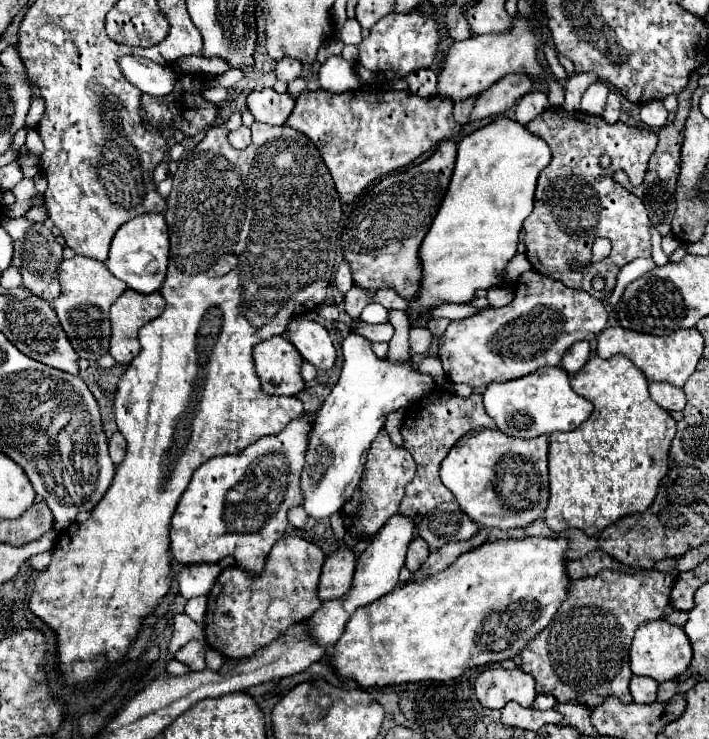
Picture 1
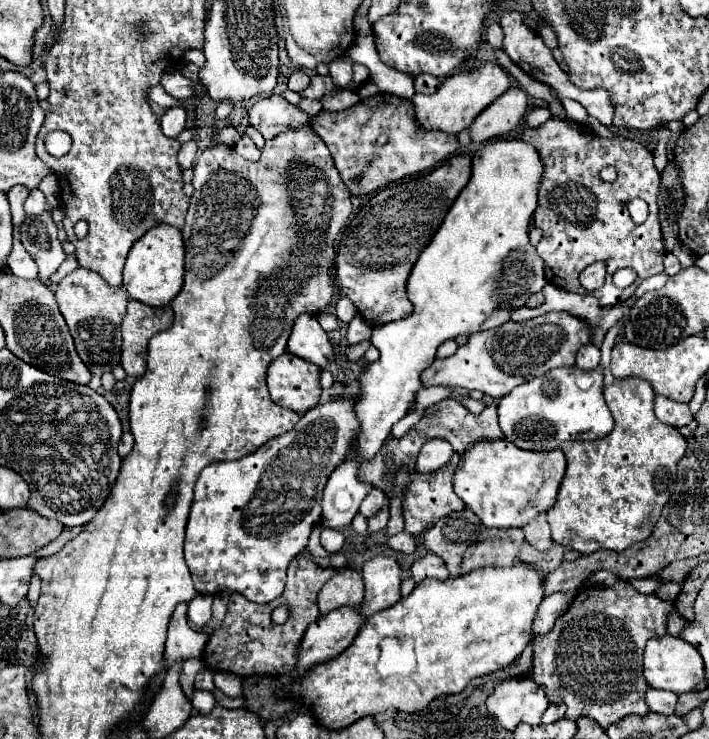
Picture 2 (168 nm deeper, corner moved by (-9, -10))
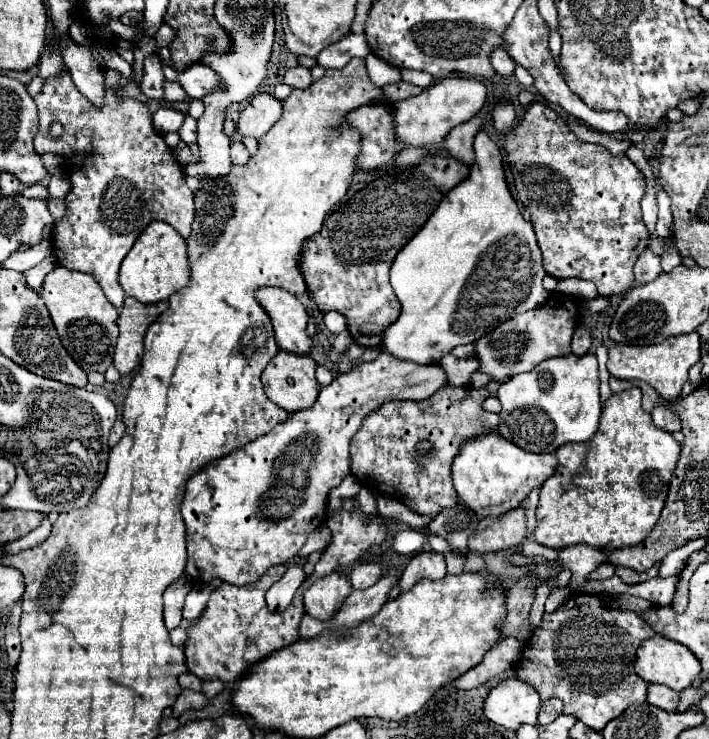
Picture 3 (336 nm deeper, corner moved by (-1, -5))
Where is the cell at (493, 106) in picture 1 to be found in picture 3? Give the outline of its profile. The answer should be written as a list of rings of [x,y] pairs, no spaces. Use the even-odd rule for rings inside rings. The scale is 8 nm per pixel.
[[[475,115],[463,125],[457,125],[451,129],[451,133],[445,137],[445,149],[465,165],[475,163],[475,153],[473,153],[473,139],[479,133],[479,129],[485,127],[485,117]]]

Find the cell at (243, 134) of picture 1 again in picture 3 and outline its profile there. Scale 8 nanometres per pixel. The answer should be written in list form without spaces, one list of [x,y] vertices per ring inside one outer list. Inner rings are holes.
[[[233,141],[231,143],[231,161],[237,165],[243,165],[249,159],[249,151],[241,141]]]

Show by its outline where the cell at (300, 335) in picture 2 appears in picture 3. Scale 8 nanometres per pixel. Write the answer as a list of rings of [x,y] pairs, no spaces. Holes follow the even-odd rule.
[[[259,289],[257,301],[269,313],[275,329],[277,345],[283,351],[305,355],[311,349],[311,337],[307,333],[309,315],[297,297],[287,293],[285,289]]]

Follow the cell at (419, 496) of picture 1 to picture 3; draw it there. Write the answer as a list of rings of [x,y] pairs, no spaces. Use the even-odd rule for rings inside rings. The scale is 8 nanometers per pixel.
[[[445,385],[435,395],[423,401],[387,401],[371,411],[361,429],[351,439],[351,473],[359,477],[361,485],[373,485],[379,493],[391,495],[405,503],[411,511],[435,517],[445,507],[457,505],[457,491],[451,483],[451,461],[459,447],[477,435],[491,433],[499,427],[499,417],[481,407],[487,399],[487,389],[451,387]],[[427,439],[435,451],[429,455],[417,453],[415,445]]]

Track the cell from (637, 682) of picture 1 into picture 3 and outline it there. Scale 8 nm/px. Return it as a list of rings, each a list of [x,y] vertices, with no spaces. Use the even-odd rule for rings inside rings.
[[[649,685],[647,689],[647,701],[659,709],[665,709],[665,711],[675,711],[677,707],[677,699],[679,699],[679,693],[669,689],[667,685]]]

